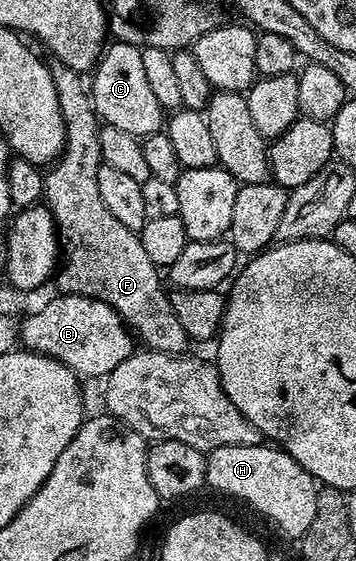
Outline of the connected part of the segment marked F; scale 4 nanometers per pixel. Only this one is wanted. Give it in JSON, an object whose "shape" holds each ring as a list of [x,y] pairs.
{"shape":[[[61,64],[52,69],[52,78],[64,120],[64,152],[44,173],[44,201],[56,221],[63,257],[54,285],[56,281],[61,294],[76,293],[109,305],[132,330],[139,344],[141,341],[141,346],[154,352],[183,354],[190,342],[186,331],[182,331],[182,323],[178,323],[171,296],[164,294],[160,286],[161,270],[146,255],[139,232],[118,223],[106,203],[102,203],[98,191],[102,125],[92,107],[85,78]]]}

